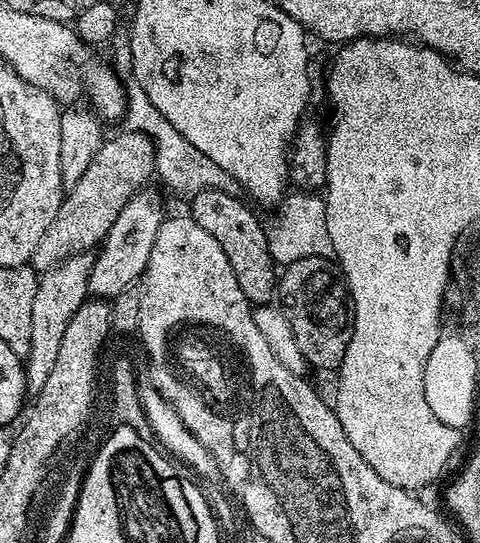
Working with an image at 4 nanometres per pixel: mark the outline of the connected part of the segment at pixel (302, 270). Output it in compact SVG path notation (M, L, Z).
M302 257L302 261L287 264L278 275L278 306L284 311L286 320L294 331L302 356L309 368L317 367L320 371L339 372L342 361L346 357L346 349L352 336L352 294L344 281L344 272L332 259L322 257Z

